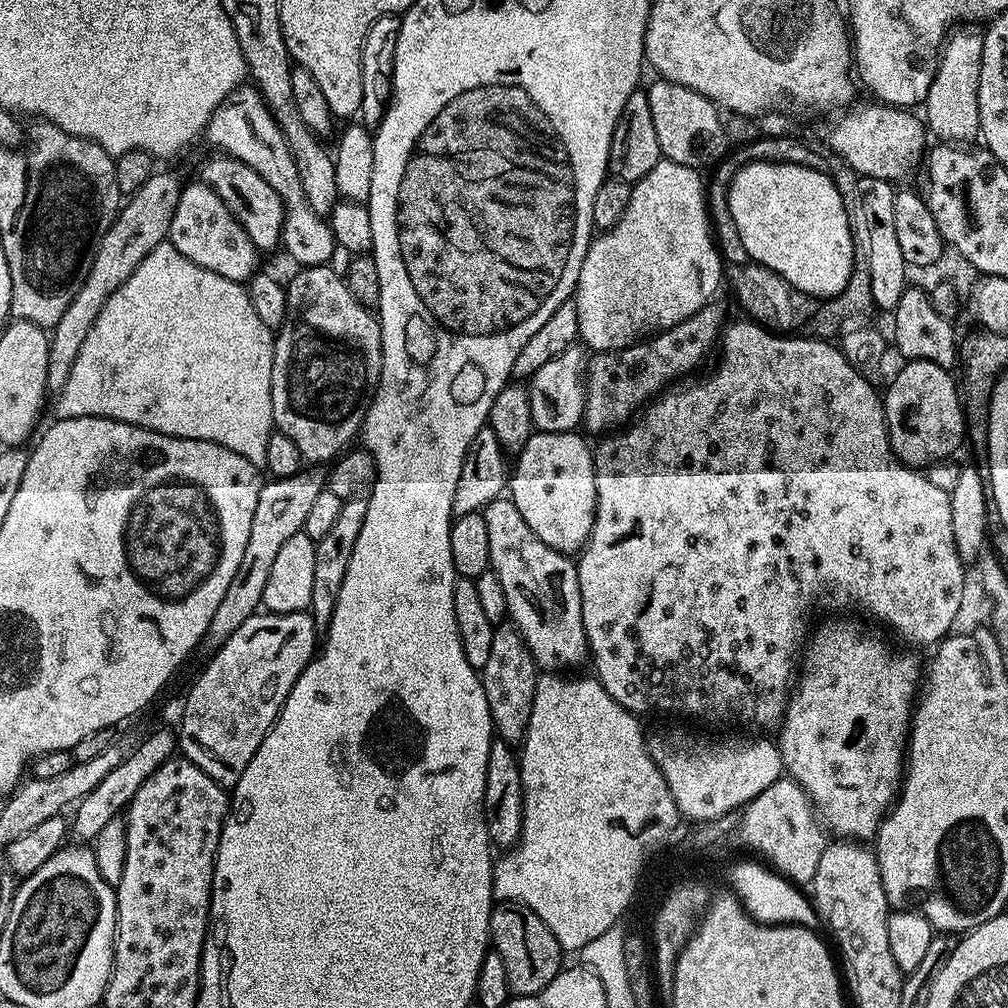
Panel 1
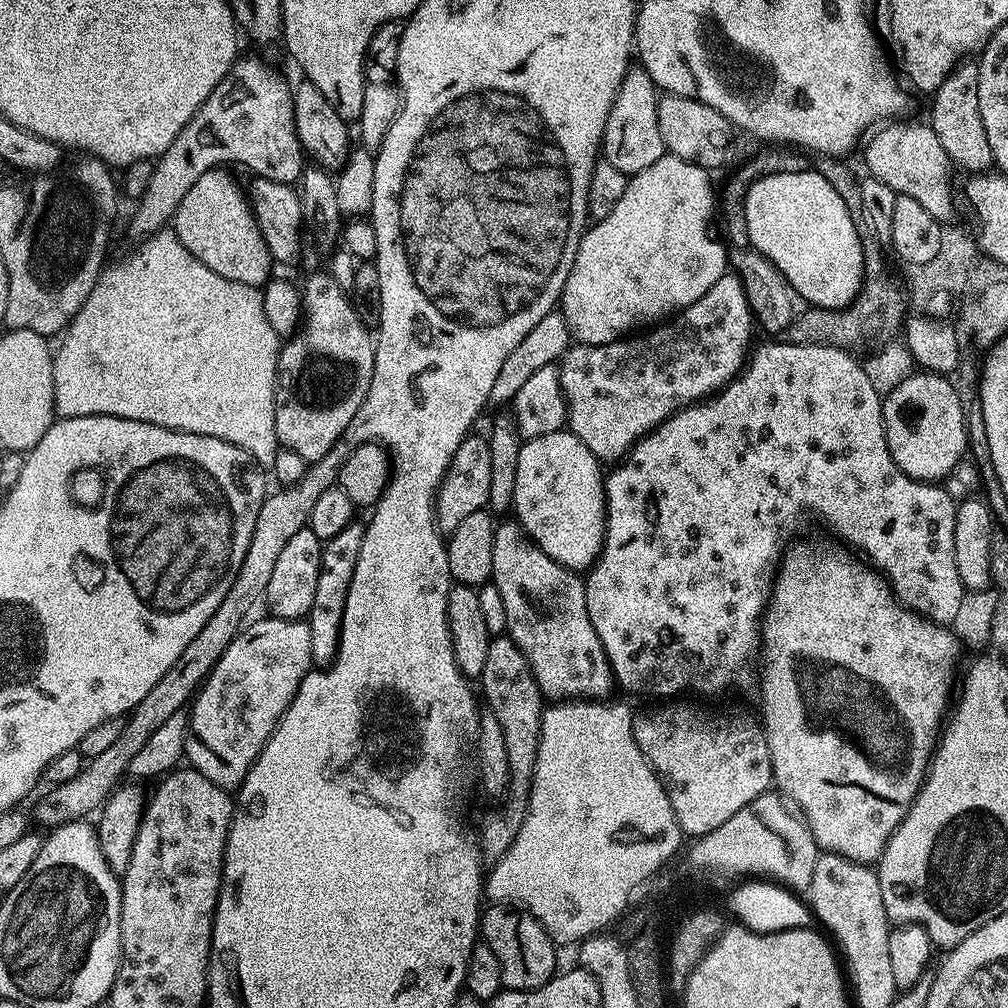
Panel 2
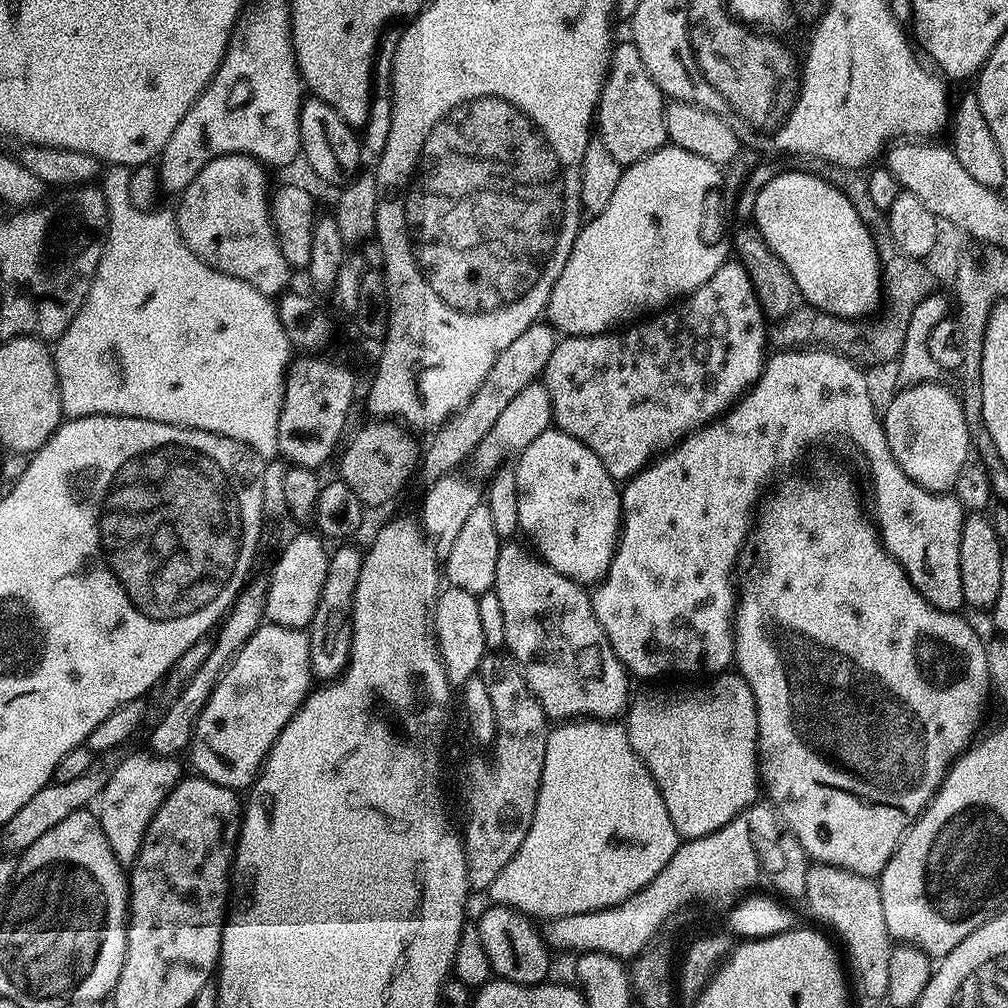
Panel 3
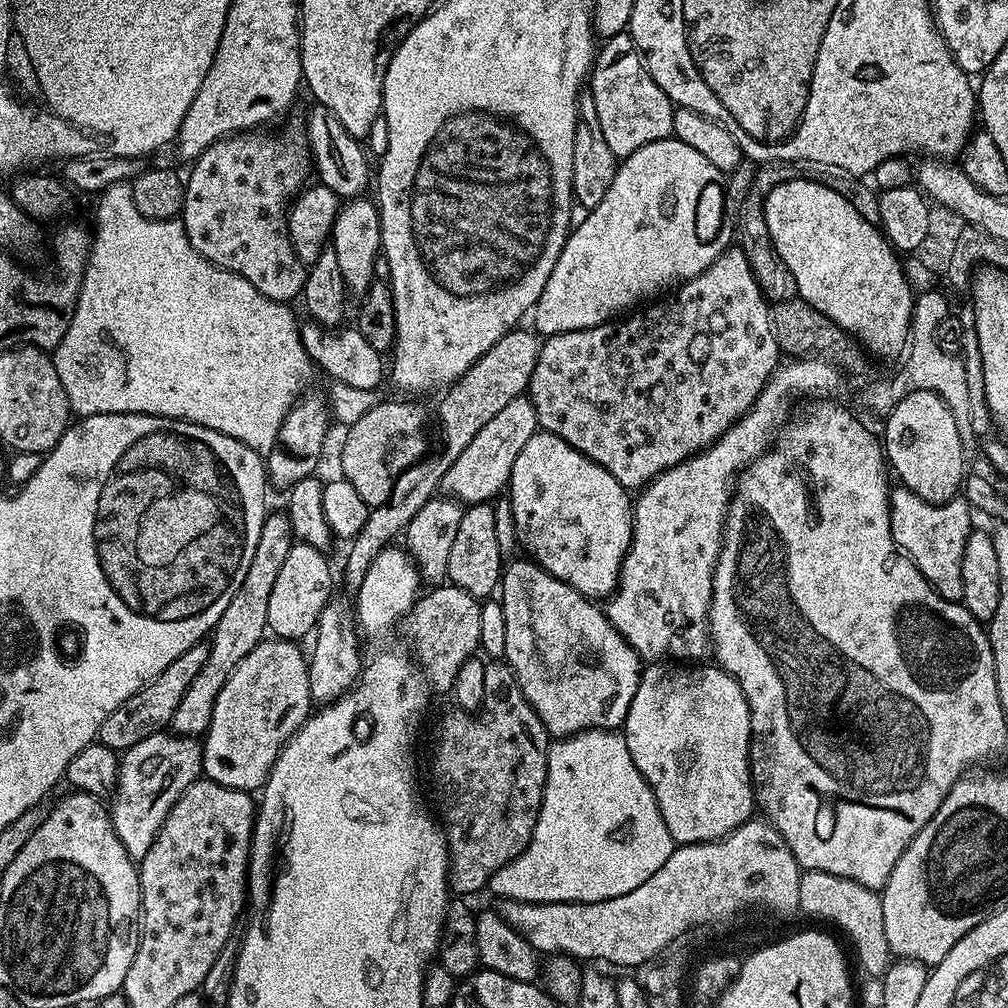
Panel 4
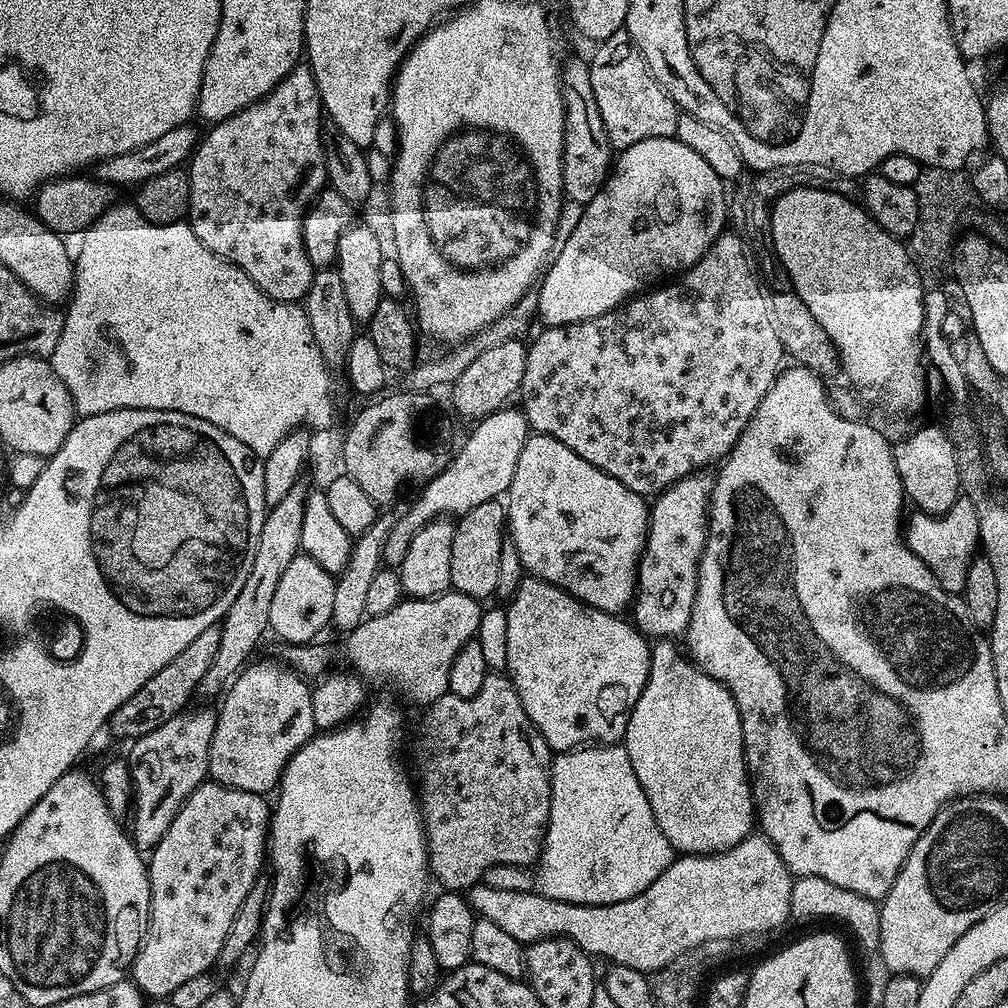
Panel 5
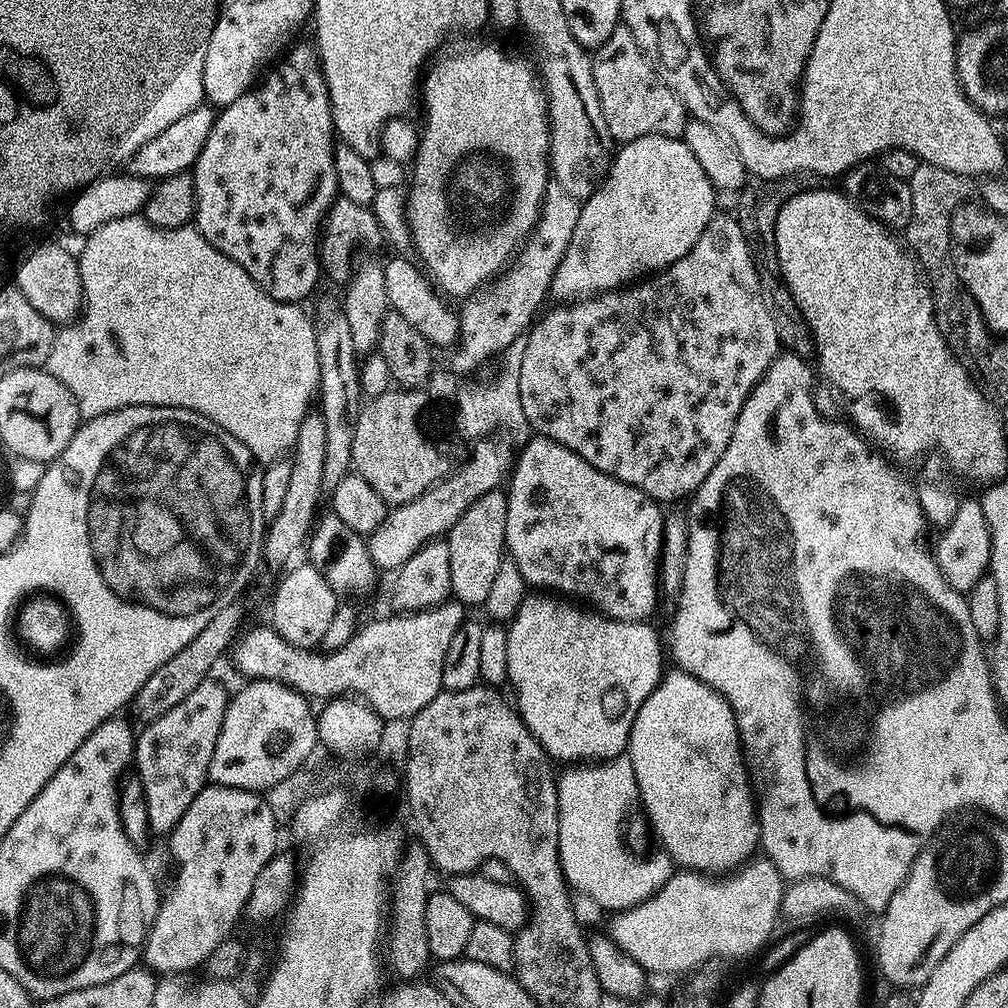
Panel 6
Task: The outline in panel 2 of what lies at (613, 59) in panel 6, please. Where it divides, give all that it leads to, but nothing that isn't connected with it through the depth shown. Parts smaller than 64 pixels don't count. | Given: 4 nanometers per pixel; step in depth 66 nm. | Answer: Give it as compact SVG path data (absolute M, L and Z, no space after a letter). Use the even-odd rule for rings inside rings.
M639 66L629 67L610 106L602 141L602 159L610 162L610 166L616 167L617 170L622 170L622 174L628 177L646 170L646 166L654 166L658 158L666 155L662 133L658 131L659 101L656 83L652 81L646 69Z

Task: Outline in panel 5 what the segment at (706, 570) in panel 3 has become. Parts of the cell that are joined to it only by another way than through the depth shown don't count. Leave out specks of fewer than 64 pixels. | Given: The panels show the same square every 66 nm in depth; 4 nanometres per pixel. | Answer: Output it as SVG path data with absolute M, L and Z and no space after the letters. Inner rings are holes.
M693 474L674 482L666 491L651 501L648 514L648 540L640 556L636 578L634 623L649 638L683 637L688 631L692 607L696 597L696 572L700 568L700 555L708 537L708 497L712 494L712 480L704 474ZM961 495L959 500L941 516L931 516L919 510L907 517L902 535L909 550L938 578L938 582L947 592L963 593L967 574L981 547L978 513L970 498Z

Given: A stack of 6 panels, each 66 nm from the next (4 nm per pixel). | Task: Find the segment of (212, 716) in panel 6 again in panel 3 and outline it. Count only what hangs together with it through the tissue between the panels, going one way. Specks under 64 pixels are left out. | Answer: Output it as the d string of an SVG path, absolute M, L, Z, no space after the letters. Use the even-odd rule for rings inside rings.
M151 750L132 752L117 768L111 769L106 786L98 797L98 815L102 834L114 850L114 858L122 866L131 866L142 850L142 842L158 806L166 800L170 790L182 778L180 760L175 756L158 756Z

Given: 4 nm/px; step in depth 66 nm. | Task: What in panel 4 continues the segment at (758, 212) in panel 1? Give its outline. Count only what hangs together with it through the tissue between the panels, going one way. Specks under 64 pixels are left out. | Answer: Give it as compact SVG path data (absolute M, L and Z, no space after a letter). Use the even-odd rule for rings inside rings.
M805 179L774 186L764 197L764 214L774 246L790 274L794 274L794 282L798 282L799 299L832 319L869 353L892 356L900 347L900 351L905 347L912 320L914 289L908 283L901 257L877 225L858 214L851 202L829 186Z

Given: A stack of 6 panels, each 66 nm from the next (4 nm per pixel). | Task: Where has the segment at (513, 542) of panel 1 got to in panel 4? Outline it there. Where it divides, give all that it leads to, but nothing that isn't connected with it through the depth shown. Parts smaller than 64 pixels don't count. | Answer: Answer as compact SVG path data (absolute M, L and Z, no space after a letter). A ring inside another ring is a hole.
M512 558L503 565L498 599L506 614L506 650L503 659L514 670L526 702L542 718L549 737L563 738L583 732L585 728L616 730L623 725L630 702L638 690L642 661L614 630L607 611L574 590L566 582L550 575L531 558Z

